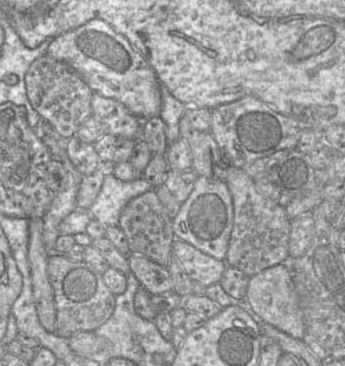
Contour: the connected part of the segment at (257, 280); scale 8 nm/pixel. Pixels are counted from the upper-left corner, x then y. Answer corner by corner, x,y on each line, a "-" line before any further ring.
283,264
267,268
250,277
246,300
252,312
263,322
273,325
296,339
302,340
307,334
294,283
289,271

